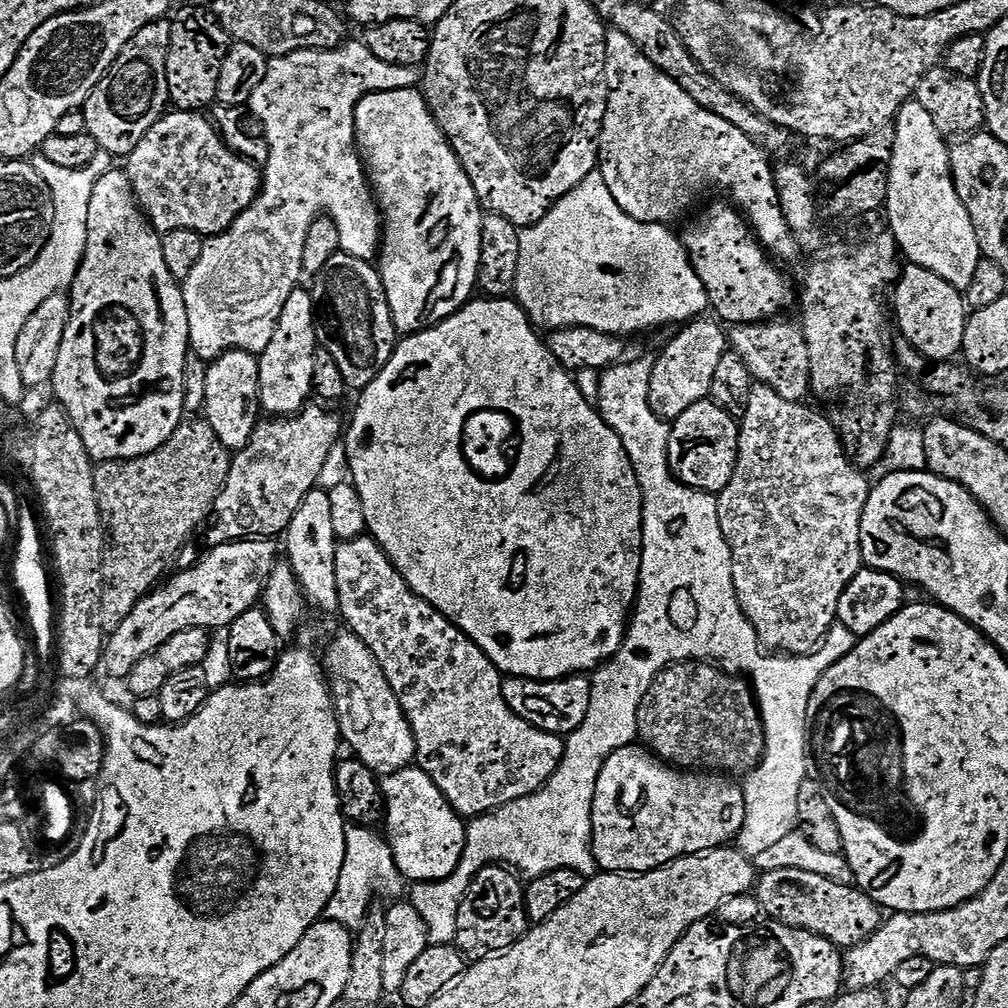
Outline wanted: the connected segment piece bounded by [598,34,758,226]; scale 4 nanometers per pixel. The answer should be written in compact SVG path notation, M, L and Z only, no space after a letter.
M620 34L613 35L606 40L606 52L609 52L606 57L608 105L599 138L598 174L606 182L614 202L618 202L620 209L630 214L630 218L643 224L668 226L691 206L692 199L705 187L704 176L708 176L708 168L712 168L712 160L708 160L708 140L724 144L724 148L733 153L752 152L758 144L750 137L744 140L742 130L694 102L686 90L642 56L635 44Z

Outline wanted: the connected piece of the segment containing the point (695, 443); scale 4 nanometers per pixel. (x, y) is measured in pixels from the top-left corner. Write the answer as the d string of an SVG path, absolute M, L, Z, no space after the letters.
M711 398L694 402L677 420L671 421L668 433L668 465L672 475L687 488L719 494L728 485L738 462L740 425L731 411Z

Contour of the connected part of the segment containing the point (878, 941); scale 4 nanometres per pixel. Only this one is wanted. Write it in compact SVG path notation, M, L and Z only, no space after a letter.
M897 912L889 915L869 940L847 949L843 953L843 983L852 990L880 986L883 985L884 979L887 981L891 977L899 963L906 962L906 958L925 956L930 961L934 958L946 958L946 956L938 954L942 950L940 948L942 940L940 940L940 928L936 924L940 924L940 922L926 920L926 918L920 920L918 912Z

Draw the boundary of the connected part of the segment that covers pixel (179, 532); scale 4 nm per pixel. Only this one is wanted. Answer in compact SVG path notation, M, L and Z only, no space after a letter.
M185 418L180 421L174 434L170 434L168 441L158 446L158 450L133 460L100 462L93 467L96 469L91 469L100 518L104 521L106 540L110 545L102 560L102 573L104 572L109 586L113 589L103 589L102 596L105 601L114 599L116 592L120 592L120 597L116 600L117 606L121 610L134 608L139 600L143 600L161 583L162 577L169 571L168 563L179 554L180 547L191 538L192 531L209 519L231 465L232 456L229 449L223 448L216 441L216 435L212 433L207 420Z

